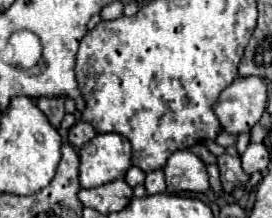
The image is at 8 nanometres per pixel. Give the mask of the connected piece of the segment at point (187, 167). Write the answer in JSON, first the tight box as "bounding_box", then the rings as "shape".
{"bounding_box":[164,150,210,192],"shape":[[[188,150],[174,152],[164,166],[164,174],[168,192],[206,192],[210,188],[204,162]]]}

